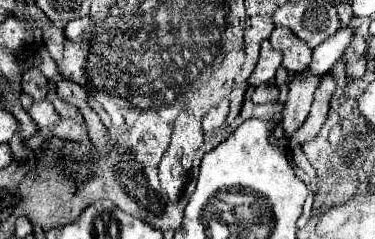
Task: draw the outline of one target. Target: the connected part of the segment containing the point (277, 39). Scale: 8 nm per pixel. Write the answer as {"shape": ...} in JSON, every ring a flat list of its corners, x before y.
{"shape":[[275,28,271,32,269,42,275,50,281,50,281,54,283,54,281,66,287,68,291,74,303,72,311,64,313,50,303,40,299,40,291,30]]}

